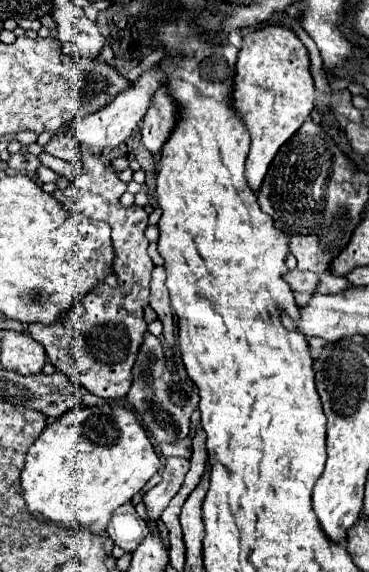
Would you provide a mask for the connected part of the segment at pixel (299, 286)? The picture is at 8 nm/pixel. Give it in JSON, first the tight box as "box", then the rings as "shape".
{"box":[284,270,320,294],"shape":[[[290,270],[284,278],[296,292],[306,292],[306,294],[316,294],[316,284],[320,280],[320,276],[312,274],[312,272],[302,272],[302,270]]]}

